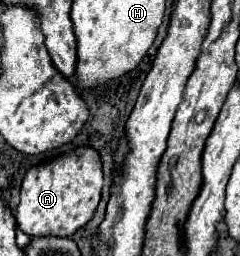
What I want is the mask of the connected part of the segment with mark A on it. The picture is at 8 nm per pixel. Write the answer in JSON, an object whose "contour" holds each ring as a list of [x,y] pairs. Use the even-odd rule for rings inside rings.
{"contour":[[[80,147],[74,153],[60,155],[26,171],[20,189],[20,205],[16,209],[16,221],[28,237],[72,237],[92,219],[100,197],[102,161],[94,149]]]}

